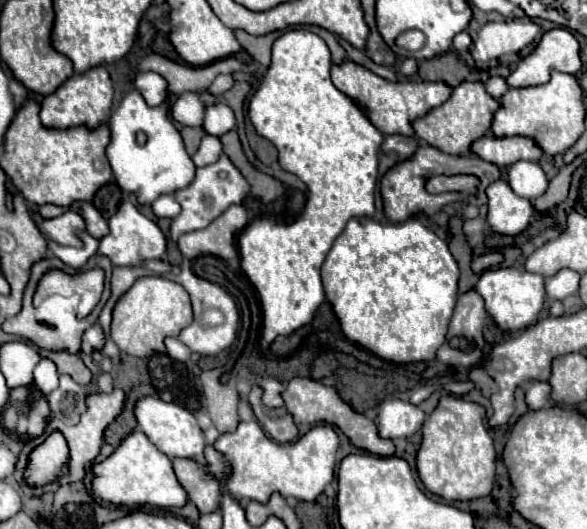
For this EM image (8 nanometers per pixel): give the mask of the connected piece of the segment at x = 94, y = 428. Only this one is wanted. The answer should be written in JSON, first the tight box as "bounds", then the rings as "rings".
{"bounds":[45,388,125,484],"rings":[[[113,388],[113,392],[105,394],[105,392],[97,392],[97,394],[87,394],[85,396],[85,402],[87,402],[87,410],[81,414],[81,420],[77,426],[67,426],[63,424],[61,420],[49,420],[47,428],[45,428],[45,434],[49,434],[53,428],[55,430],[61,430],[67,444],[69,444],[69,450],[71,450],[71,460],[69,460],[69,474],[63,476],[63,484],[67,482],[77,482],[77,480],[83,480],[85,472],[87,470],[87,462],[93,462],[95,456],[99,454],[99,448],[103,444],[103,430],[117,418],[117,414],[123,410],[123,402],[125,402],[125,392],[119,390],[119,388]]]}

